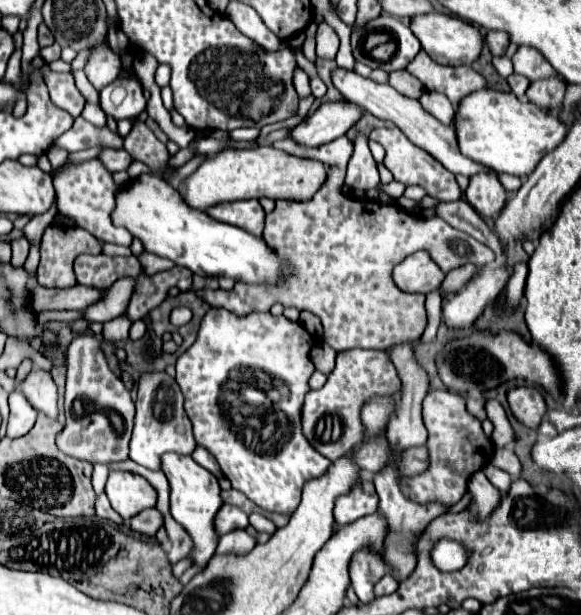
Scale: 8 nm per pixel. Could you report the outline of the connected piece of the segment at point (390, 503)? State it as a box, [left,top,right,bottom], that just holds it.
[373,467,447,581]

